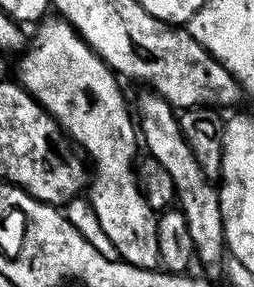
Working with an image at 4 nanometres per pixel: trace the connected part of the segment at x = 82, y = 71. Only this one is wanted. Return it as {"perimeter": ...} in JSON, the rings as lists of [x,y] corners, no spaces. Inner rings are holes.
{"perimeter":[[[51,18],[43,22],[37,31],[38,40],[35,43],[33,40],[32,46],[21,56],[23,59],[20,85],[61,125],[63,131],[70,136],[71,143],[79,148],[81,154],[92,164],[88,198],[92,209],[96,211],[96,217],[100,219],[100,226],[104,228],[104,233],[108,233],[108,241],[116,245],[118,259],[138,267],[141,271],[155,270],[159,266],[160,253],[159,216],[151,211],[140,186],[140,175],[136,170],[136,164],[139,162],[140,131],[136,126],[131,104],[130,107],[126,104],[126,95],[121,87],[123,84],[114,70],[74,32],[73,25],[65,19]]]}

